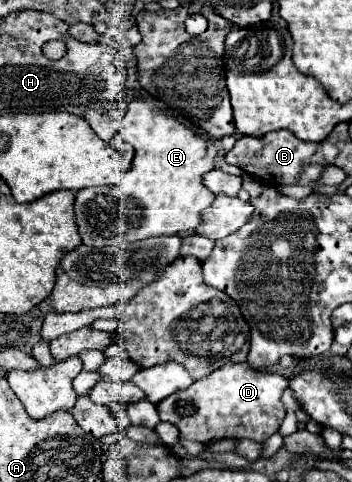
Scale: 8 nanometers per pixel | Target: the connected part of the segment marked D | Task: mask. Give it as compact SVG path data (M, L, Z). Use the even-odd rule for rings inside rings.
M247 363L225 365L207 375L205 379L193 381L185 391L169 395L157 405L161 421L173 423L181 439L211 443L219 439L253 439L263 443L267 437L277 433L285 407L281 393L287 387L287 379L269 371L255 371ZM257 435L257 437L251 437Z

